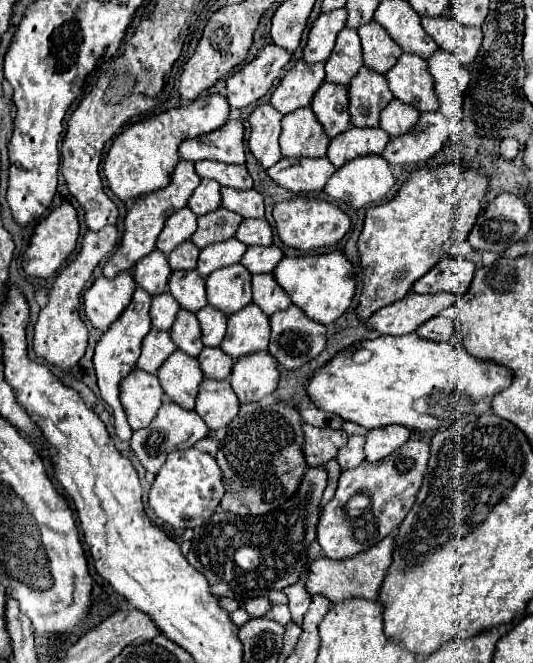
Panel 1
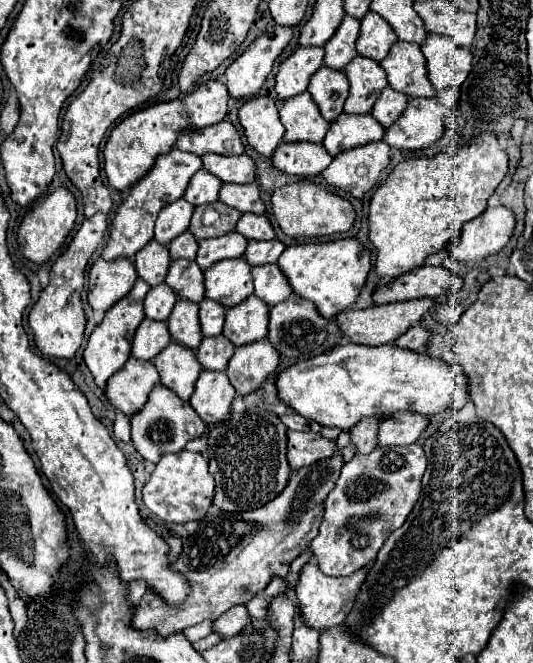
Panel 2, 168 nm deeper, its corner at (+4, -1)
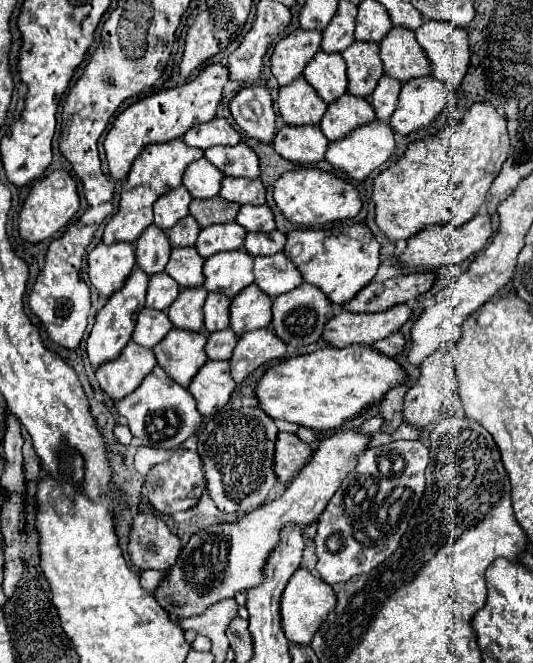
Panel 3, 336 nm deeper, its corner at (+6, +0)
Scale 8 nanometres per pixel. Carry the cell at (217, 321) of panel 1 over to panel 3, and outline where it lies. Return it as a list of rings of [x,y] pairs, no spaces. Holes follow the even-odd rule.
[[[209,292],[207,300],[205,300],[205,330],[217,332],[223,328],[229,328],[229,304],[231,300],[225,294],[219,292]]]

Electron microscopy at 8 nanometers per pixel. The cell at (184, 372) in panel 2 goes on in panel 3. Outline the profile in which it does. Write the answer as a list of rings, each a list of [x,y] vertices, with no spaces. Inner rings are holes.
[[[173,328],[153,348],[159,366],[181,386],[189,386],[197,370],[207,362],[205,354],[207,336],[203,332],[191,334],[189,330]]]

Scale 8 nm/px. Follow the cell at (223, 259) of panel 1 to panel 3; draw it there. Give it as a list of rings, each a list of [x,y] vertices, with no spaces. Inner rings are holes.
[[[237,222],[229,224],[213,224],[201,230],[195,248],[203,258],[209,258],[211,254],[225,252],[225,250],[239,250],[243,248],[245,240],[245,230]]]

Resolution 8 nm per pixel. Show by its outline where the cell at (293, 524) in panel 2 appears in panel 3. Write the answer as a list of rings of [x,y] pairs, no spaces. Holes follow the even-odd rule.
[[[357,428],[337,430],[319,442],[311,462],[291,480],[279,498],[265,502],[257,510],[245,514],[241,520],[213,526],[211,530],[191,536],[191,540],[181,550],[177,564],[169,568],[165,582],[161,582],[155,590],[157,602],[173,616],[191,618],[219,600],[233,598],[237,592],[245,592],[257,586],[263,580],[263,566],[267,556],[279,542],[279,530],[287,522],[307,526],[309,522],[317,520],[329,498],[341,486],[343,478],[357,466],[357,458],[367,450],[367,444],[369,436],[361,434]]]

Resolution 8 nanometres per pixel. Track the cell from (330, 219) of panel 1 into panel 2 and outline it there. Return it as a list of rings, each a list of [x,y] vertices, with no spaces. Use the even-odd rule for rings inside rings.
[[[309,181],[289,183],[277,189],[271,197],[271,203],[273,203],[273,215],[281,231],[291,239],[313,239],[313,237],[327,237],[333,233],[345,233],[353,227],[355,221],[355,211],[349,201]]]

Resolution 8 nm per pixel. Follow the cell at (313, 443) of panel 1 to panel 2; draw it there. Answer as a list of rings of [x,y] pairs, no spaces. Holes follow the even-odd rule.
[[[287,431],[287,459],[291,469],[301,469],[307,465],[317,463],[319,459],[329,459],[337,453],[337,443],[325,439],[317,433],[307,431]]]

